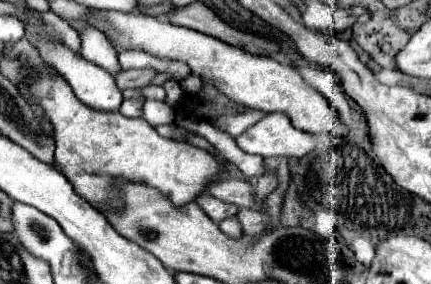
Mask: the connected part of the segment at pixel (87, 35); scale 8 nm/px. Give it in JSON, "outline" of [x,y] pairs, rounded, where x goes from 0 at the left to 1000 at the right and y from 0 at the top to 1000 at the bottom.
{"outline":[[[158,74],[181,116],[186,116],[186,137],[190,137],[190,173],[186,173],[186,194],[209,215],[209,222],[223,222],[227,236],[246,243],[251,257],[274,257],[278,250],[278,222],[274,222],[274,201],[269,201],[269,180],[260,180],[251,137],[241,137],[237,116],[227,116],[223,102],[186,102],[181,95],[181,74]]]}

